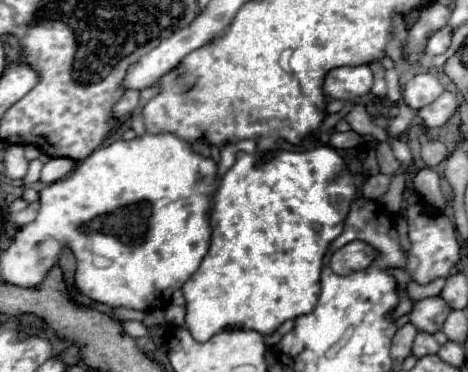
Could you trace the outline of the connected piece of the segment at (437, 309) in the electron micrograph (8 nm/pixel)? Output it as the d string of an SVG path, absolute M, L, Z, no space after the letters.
M433 296L433 298L425 298L413 304L413 310L409 314L409 320L417 326L417 330L425 330L435 334L437 330L441 330L445 318L449 316L449 306L441 296Z

